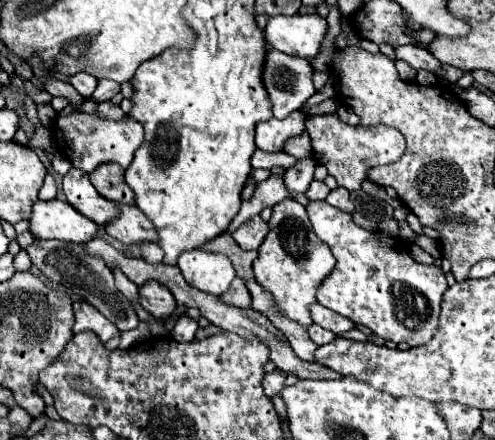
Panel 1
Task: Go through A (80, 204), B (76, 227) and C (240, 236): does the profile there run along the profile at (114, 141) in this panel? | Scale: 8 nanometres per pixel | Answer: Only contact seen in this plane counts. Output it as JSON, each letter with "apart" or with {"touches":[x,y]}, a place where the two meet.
{"A":{"touches":[81,170]},"B":"apart","C":"apart"}

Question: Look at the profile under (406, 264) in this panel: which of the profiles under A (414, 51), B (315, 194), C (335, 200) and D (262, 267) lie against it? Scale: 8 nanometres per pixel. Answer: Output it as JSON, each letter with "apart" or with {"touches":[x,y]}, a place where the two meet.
{"A":"apart","B":{"touches":[317,200]},"C":{"touches":[337,208]},"D":{"touches":[325,244]}}

